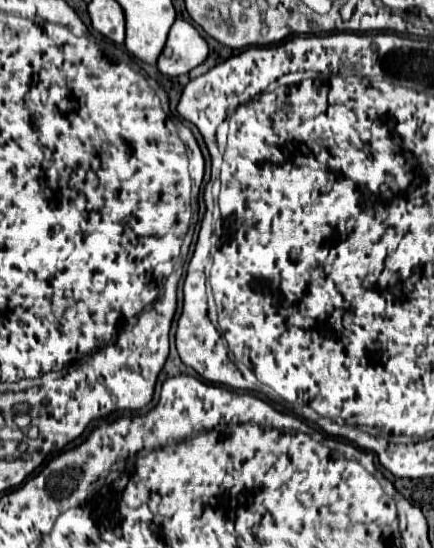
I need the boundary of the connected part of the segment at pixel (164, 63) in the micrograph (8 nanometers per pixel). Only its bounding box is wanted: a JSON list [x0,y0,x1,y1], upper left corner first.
[158,19,208,77]

